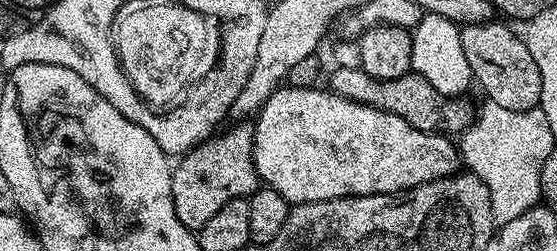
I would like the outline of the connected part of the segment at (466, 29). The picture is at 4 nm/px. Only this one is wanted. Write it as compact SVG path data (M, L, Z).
M492 22L489 24L468 24L460 27L461 50L465 50L465 58L469 58L471 74L476 85L483 87L483 96L497 102L497 106L505 106L505 110L529 110L539 107L541 98L541 74L537 70L537 62L533 62L533 54L529 54L529 46L522 35L519 36L511 28Z

